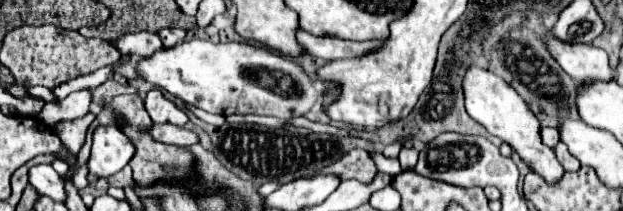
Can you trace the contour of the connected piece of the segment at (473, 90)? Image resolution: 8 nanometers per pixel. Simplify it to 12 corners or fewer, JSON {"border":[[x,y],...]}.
{"border":[[472,64],[466,112],[550,184],[564,174],[522,96]]}

